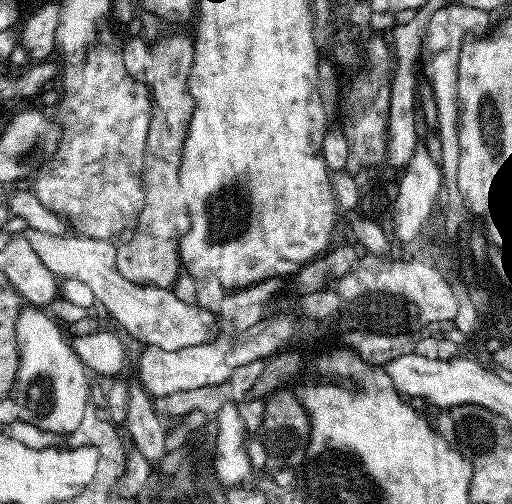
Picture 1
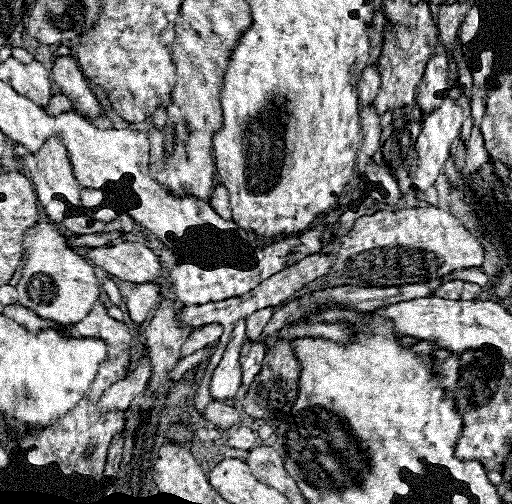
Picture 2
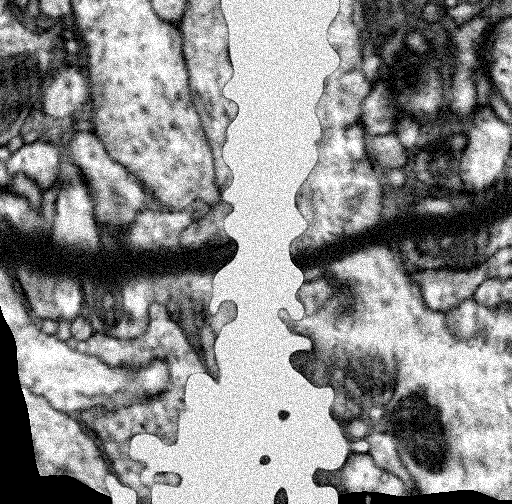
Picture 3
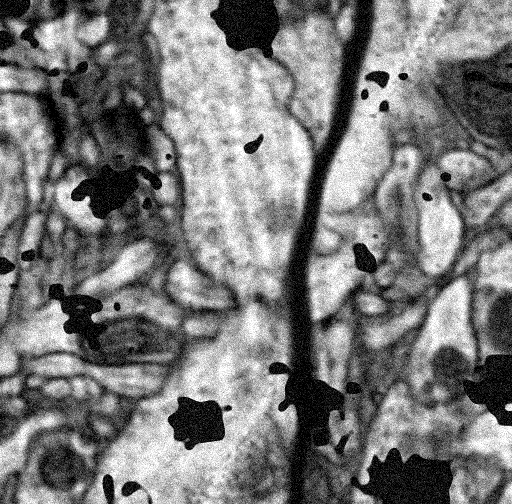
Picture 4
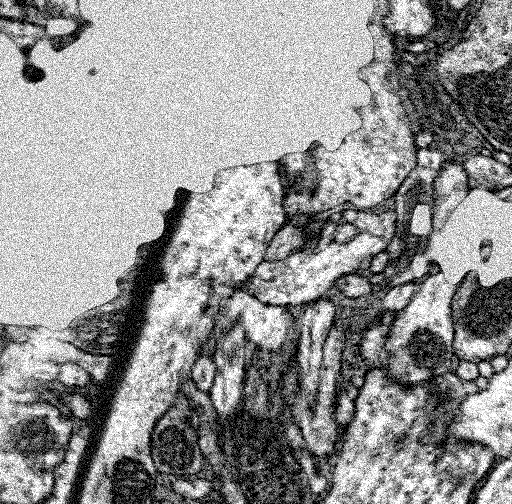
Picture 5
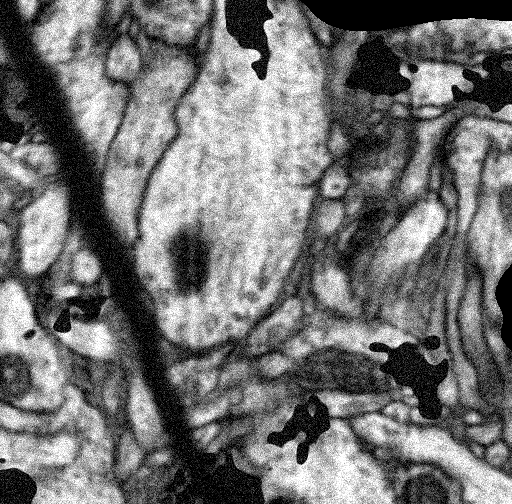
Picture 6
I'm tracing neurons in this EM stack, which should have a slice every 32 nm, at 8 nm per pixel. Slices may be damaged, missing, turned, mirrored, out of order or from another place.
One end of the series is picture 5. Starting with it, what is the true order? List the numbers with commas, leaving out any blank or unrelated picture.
5, 4, 3, 6, 1, 2

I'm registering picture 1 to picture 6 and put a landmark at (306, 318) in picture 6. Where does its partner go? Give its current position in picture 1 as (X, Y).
(360, 263)

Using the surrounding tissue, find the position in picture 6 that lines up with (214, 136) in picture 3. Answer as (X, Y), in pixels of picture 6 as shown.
(111, 183)

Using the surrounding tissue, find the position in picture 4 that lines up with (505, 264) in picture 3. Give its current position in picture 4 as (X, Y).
(65, 366)

